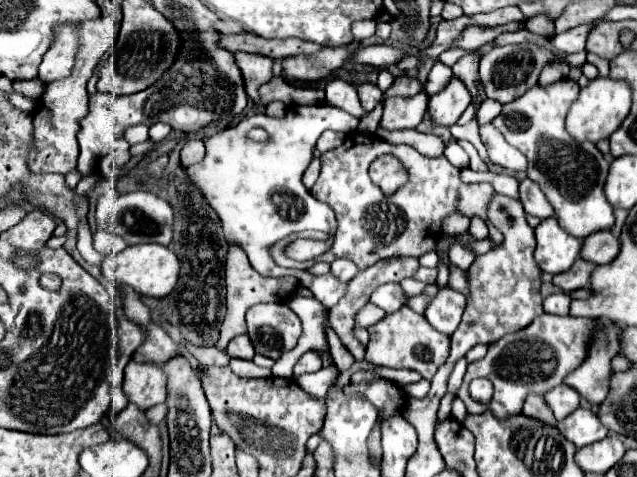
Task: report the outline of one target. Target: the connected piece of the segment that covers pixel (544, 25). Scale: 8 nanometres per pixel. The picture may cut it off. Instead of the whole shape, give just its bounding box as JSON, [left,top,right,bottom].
[526,16,554,36]

